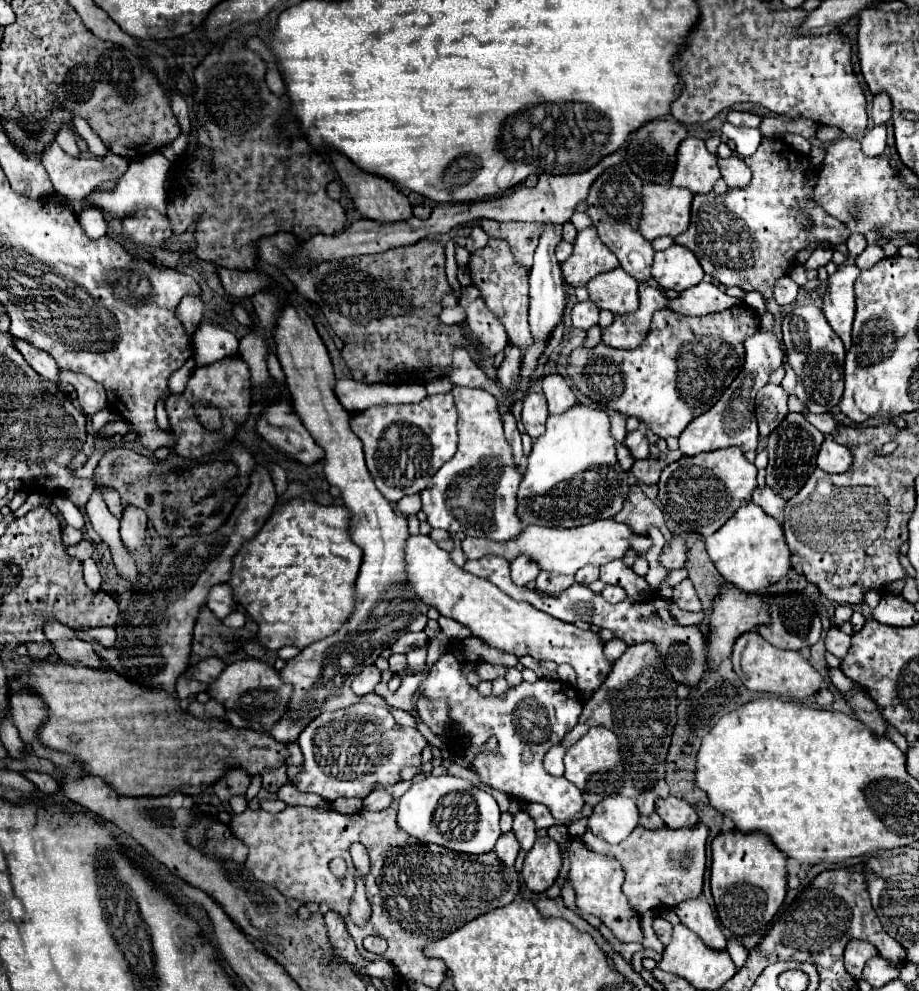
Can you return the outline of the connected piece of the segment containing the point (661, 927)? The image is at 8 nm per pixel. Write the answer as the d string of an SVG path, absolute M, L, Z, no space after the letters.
M654 918L654 932L656 932L656 936L660 938L660 942L664 944L664 946L668 946L668 942L670 942L670 936L672 936L672 924L668 922L668 920L664 920L664 918Z

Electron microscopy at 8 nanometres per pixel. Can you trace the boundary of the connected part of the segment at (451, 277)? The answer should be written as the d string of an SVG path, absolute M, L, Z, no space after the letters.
M450 240L447 242L445 246L445 255L446 255L446 263L445 263L445 271L447 275L448 283L451 285L453 290L455 291L455 296L457 301L460 300L462 287L457 280L457 270L458 265L455 259L455 242Z

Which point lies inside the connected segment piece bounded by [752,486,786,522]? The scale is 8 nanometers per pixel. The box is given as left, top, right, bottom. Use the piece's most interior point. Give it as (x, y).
(766, 498)

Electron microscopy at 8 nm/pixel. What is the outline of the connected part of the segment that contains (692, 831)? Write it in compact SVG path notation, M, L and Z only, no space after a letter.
M696 824L692 828L660 828L660 830L646 830L636 826L632 834L622 840L620 844L608 844L606 840L596 838L594 834L584 834L586 848L600 852L600 854L614 854L624 866L626 880L624 880L624 894L628 896L630 906L644 914L648 910L656 910L660 906L674 908L680 902L700 896L704 870L706 870L706 838L708 828L704 824Z

